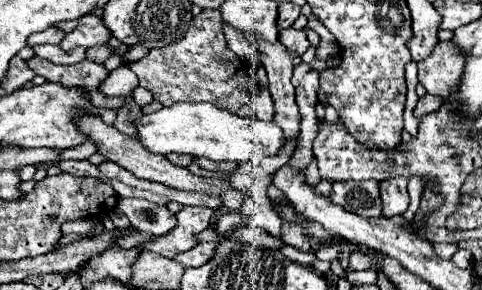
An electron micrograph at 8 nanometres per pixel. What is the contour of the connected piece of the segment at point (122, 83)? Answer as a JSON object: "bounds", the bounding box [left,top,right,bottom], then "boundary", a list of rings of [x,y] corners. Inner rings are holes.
{"bounds":[100,66,138,96],"boundary":[[[120,66],[116,68],[108,80],[104,80],[100,84],[100,90],[106,94],[106,96],[132,96],[132,90],[138,86],[138,78],[130,72],[128,66]]]}

